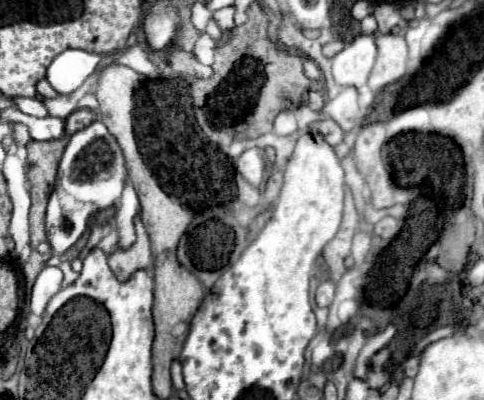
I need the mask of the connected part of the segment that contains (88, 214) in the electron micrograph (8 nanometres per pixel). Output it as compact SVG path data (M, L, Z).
M94 121L86 129L74 133L62 155L56 187L46 211L46 233L52 251L56 255L64 255L86 233L92 217L118 205L126 181L128 169L122 151L104 123Z

